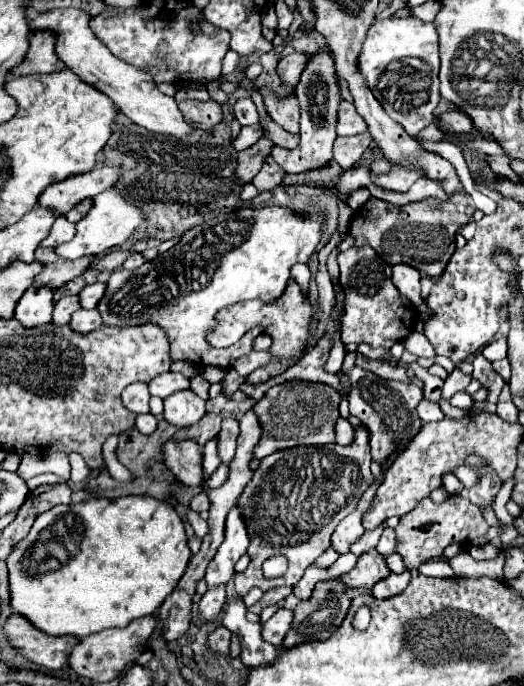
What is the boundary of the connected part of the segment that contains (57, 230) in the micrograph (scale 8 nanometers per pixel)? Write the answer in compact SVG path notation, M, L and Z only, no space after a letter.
M59 216L59 220L53 224L49 236L41 242L41 246L59 246L61 242L69 242L75 236L75 224L67 222L65 216Z

